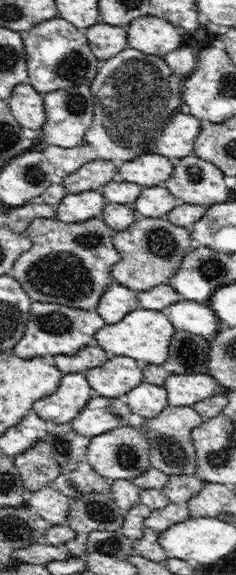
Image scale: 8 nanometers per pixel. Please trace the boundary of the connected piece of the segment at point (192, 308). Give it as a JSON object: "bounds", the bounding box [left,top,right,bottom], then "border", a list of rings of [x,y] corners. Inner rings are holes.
{"bounds":[166,298,220,341],"border":[[[180,298],[177,303],[166,307],[166,313],[176,331],[187,331],[193,335],[213,341],[220,324],[210,305]]]}

